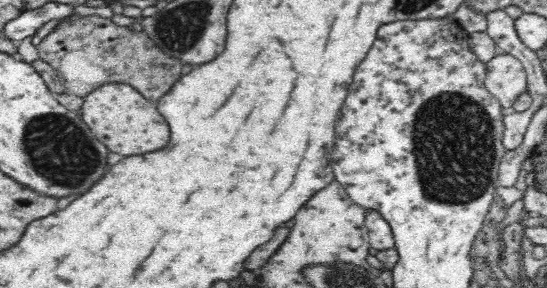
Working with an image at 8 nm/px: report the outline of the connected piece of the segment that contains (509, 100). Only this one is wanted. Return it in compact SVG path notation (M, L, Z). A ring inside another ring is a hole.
M500 53L486 63L485 85L498 102L508 108L527 91L526 72L514 56Z

